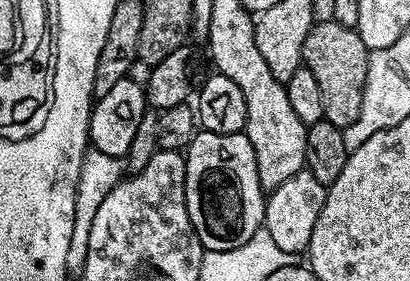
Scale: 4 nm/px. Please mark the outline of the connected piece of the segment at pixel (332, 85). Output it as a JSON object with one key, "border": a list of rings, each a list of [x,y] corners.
{"border":[[[320,20],[309,30],[309,38],[305,38],[303,47],[303,64],[317,78],[321,99],[325,102],[323,118],[333,122],[333,126],[345,129],[357,122],[357,114],[361,114],[361,102],[365,94],[365,78],[367,77],[367,58],[369,49],[361,42],[358,31],[349,26],[341,26],[337,21]]]}

